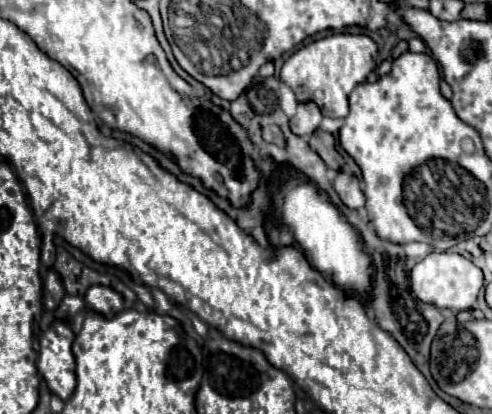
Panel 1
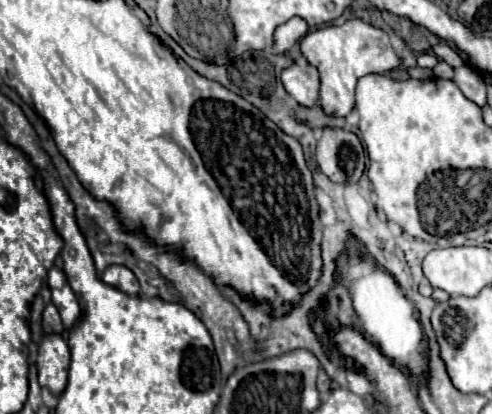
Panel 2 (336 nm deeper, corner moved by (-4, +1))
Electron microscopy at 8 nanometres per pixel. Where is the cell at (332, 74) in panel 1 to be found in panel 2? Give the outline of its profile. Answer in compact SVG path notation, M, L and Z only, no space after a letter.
M352 18L346 20L342 26L326 26L314 32L308 32L302 38L302 54L310 64L314 64L320 72L320 106L324 108L326 114L332 116L348 116L350 110L354 108L354 88L356 80L366 74L384 74L402 64L398 54L394 52L390 44L390 36L374 28L372 24Z

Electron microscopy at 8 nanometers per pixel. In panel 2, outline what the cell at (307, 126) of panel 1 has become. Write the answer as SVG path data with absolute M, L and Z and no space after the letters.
M292 64L280 74L286 92L302 106L314 106L318 102L320 78L312 64Z

